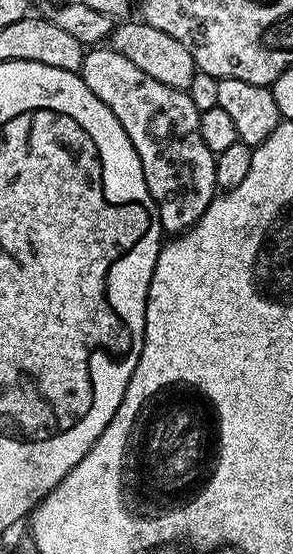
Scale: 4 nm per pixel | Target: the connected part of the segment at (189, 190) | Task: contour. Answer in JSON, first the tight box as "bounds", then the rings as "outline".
{"bounds":[79,47,218,235],"outline":[[[108,47],[90,48],[79,76],[97,98],[107,103],[123,131],[127,131],[139,155],[143,179],[147,179],[147,191],[151,191],[162,230],[180,235],[190,229],[218,192],[215,154],[199,135],[201,114],[192,96],[186,90],[165,86],[151,75],[143,75],[135,63],[127,63],[123,55]]]}

